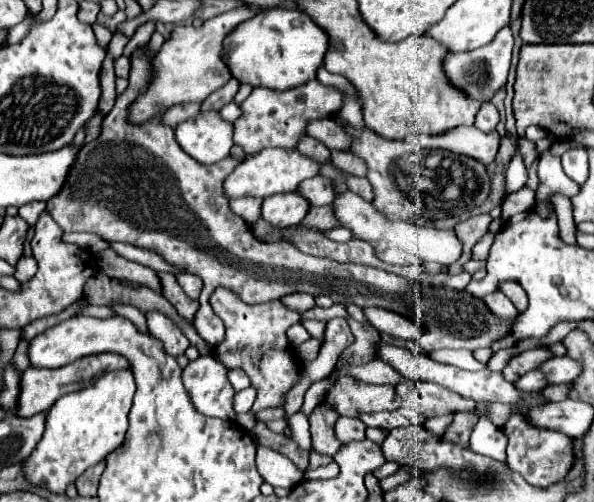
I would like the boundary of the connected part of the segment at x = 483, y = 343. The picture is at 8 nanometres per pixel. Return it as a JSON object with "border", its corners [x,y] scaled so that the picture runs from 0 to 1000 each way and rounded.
{"border":[[[222,106],[215,177],[175,233],[168,273],[135,301],[108,380],[94,388],[77,416],[108,464],[148,460],[185,484],[205,480],[259,496],[283,524],[340,552],[343,576],[333,596],[337,616],[327,651],[354,691],[367,691],[377,679],[377,643],[354,612],[354,588],[367,572],[387,576],[421,608],[512,580],[522,588],[556,588],[562,604],[593,600],[609,616],[643,612],[687,631],[710,655],[700,679],[714,703],[744,691],[798,699],[805,691],[825,691],[862,659],[865,635],[838,635],[811,596],[788,580],[721,572],[646,536],[505,508],[498,492],[485,492],[478,480],[434,480],[418,444],[387,420],[377,388],[377,357],[401,329],[397,317],[384,313],[360,329],[337,329],[316,317],[316,309],[296,293],[293,257],[273,245],[276,225],[236,249],[215,241],[219,209],[249,177],[259,145],[256,122],[259,110]]]}

